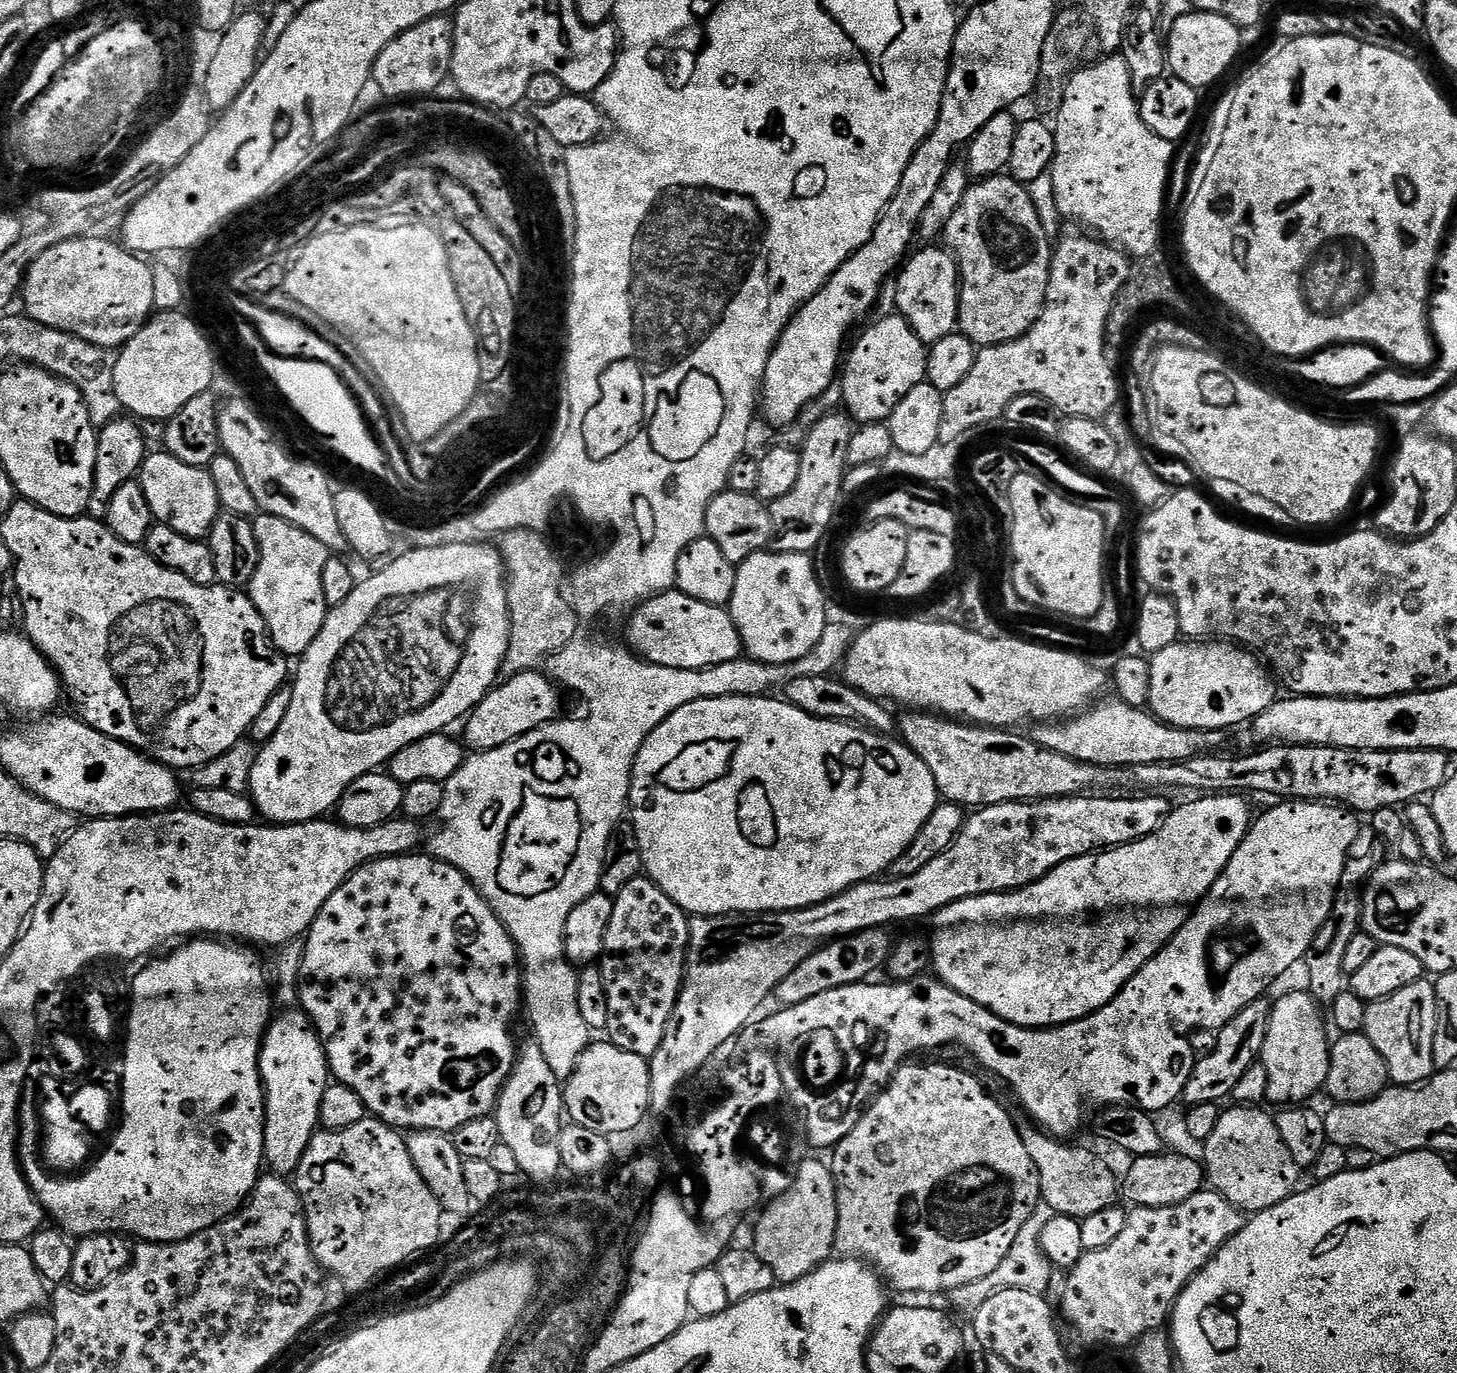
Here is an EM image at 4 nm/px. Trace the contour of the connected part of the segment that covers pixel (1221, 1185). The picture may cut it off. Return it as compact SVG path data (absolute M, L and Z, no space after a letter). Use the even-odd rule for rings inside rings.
M1232 1106L1229 1112L1221 1111L1214 1134L1203 1141L1207 1183L1245 1214L1278 1206L1278 1202L1297 1191L1296 1183L1302 1176L1302 1169L1290 1158L1286 1142L1282 1142L1282 1134L1278 1134L1275 1119L1264 1110L1260 1106Z

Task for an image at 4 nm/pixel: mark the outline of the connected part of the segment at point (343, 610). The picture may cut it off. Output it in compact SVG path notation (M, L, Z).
M479 542L474 544L448 544L448 545L438 545L433 548L420 549L417 546L413 547L411 550L407 550L402 553L402 555L391 562L385 563L384 569L381 572L376 572L373 576L368 576L357 583L356 588L350 594L350 598L346 598L346 602L342 602L342 606L331 609L328 613L328 617L324 620L324 625L322 630L318 634L318 638L314 638L314 642L310 642L310 646L305 650L304 655L299 657L297 666L294 668L294 680L296 676L296 684L291 685L292 690L292 701L290 702L290 710L286 713L286 718L282 721L282 726L278 726L278 730L270 737L267 744L263 745L259 749L256 755L256 765L254 770L250 774L250 782L248 783L248 792L252 802L255 804L255 811L265 816L263 819L267 821L269 825L275 826L278 824L305 824L311 820L318 820L329 815L328 811L335 809L339 805L342 794L350 786L350 782L354 782L358 778L362 778L362 774L367 772L375 772L377 770L383 769L387 765L388 761L394 758L394 754L398 754L398 750L402 750L406 746L410 746L414 742L418 742L422 738L427 736L432 736L436 732L444 732L451 726L455 720L463 721L467 717L468 713L472 711L473 708L478 706L478 702L482 702L482 698L487 692L491 692L493 688L496 687L498 681L501 679L502 673L501 668L503 666L503 660L506 658L507 647L510 646L510 636L511 636L511 614L510 606L507 604L507 586L506 573L505 573L505 563L504 558L501 556L499 549L488 542Z

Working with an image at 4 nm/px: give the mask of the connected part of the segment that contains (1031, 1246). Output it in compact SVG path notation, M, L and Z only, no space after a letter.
M1042 1200L1035 1208L1034 1214L1026 1220L1022 1229L1018 1230L1018 1235L1014 1238L1014 1243L1010 1246L1010 1251L1003 1258L1001 1265L993 1273L988 1274L986 1278L979 1279L978 1282L971 1283L969 1286L960 1286L948 1294L948 1300L951 1300L960 1315L965 1316L965 1318L975 1316L978 1308L987 1299L992 1298L994 1294L1000 1293L1002 1290L1024 1290L1034 1298L1048 1294L1046 1292L1052 1282L1054 1269L1045 1258L1041 1248L1041 1236L1047 1223L1052 1222L1055 1216L1057 1216L1057 1212Z

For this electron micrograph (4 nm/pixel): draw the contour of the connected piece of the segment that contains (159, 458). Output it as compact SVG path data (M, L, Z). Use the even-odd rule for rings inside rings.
M167 450L159 451L149 451L138 473L142 494L146 494L146 502L150 502L153 521L178 530L178 534L186 534L186 538L204 540L222 511L218 490L214 490L214 478L207 468L186 466L186 462L178 462Z

